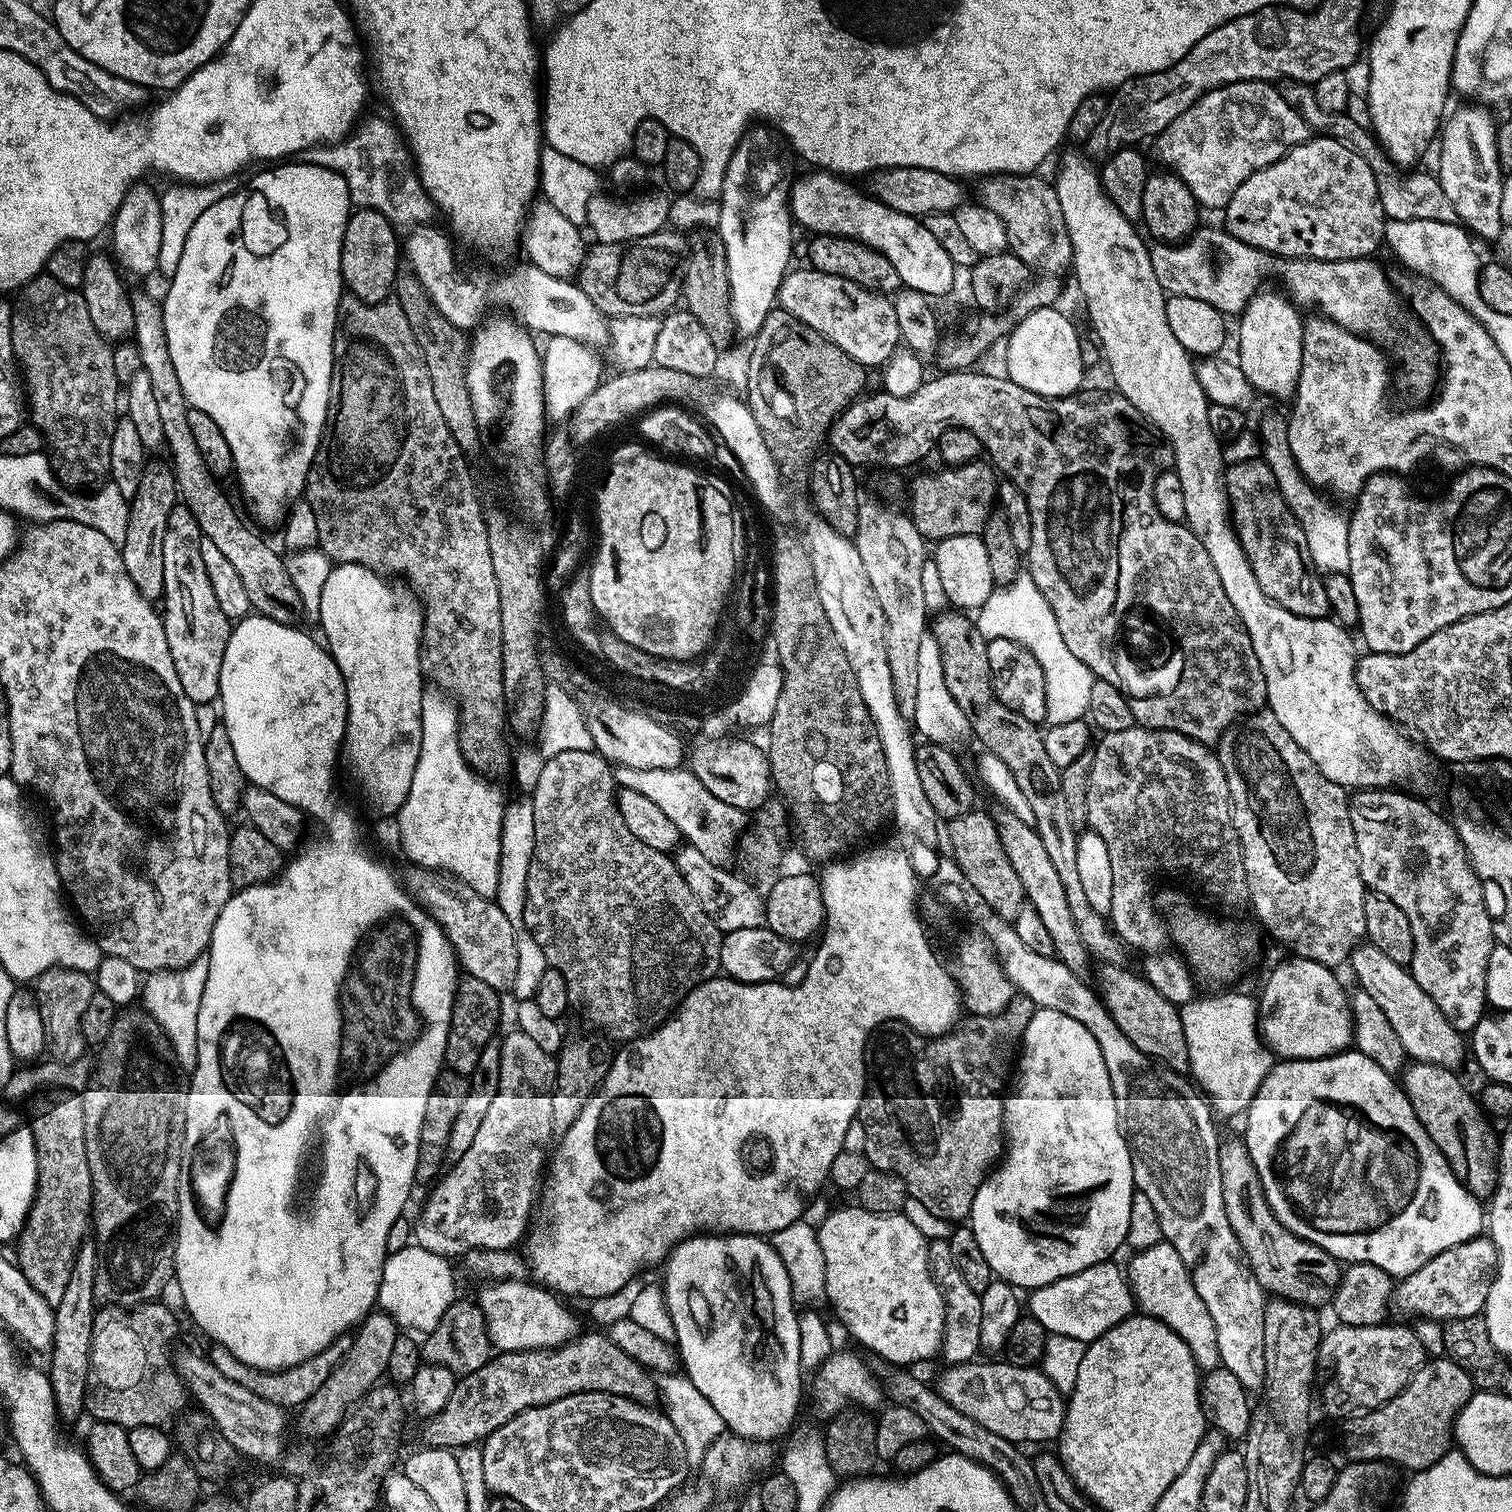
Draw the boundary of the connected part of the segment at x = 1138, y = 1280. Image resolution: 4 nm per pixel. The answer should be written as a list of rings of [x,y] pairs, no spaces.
[[[1161,1242],[1135,1253],[1131,1258],[1133,1260],[1126,1264],[1126,1275],[1132,1286],[1135,1307],[1143,1315],[1158,1318],[1170,1326],[1170,1330],[1190,1346],[1197,1369],[1212,1372],[1221,1367],[1218,1334],[1214,1330],[1210,1310],[1206,1310],[1206,1302],[1202,1302],[1202,1298],[1198,1298],[1198,1290],[1194,1290],[1192,1275],[1182,1262],[1182,1254],[1178,1254],[1174,1246]]]

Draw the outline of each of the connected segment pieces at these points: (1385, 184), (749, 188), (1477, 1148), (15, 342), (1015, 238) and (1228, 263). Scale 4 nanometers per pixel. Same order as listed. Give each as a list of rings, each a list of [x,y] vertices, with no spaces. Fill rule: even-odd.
[[[1285,81],[1279,89],[1286,102],[1302,116],[1302,120],[1308,124],[1309,129],[1321,135],[1331,136],[1332,139],[1343,141],[1365,159],[1374,176],[1375,185],[1378,187],[1379,202],[1382,204],[1385,219],[1394,221],[1438,221],[1447,224],[1458,222],[1457,211],[1454,210],[1453,204],[1446,197],[1446,192],[1442,188],[1437,175],[1414,170],[1407,173],[1405,175],[1407,177],[1402,179],[1403,171],[1389,159],[1384,149],[1380,147],[1375,135],[1365,125],[1364,127],[1360,126],[1359,122],[1352,118],[1349,113],[1321,110],[1313,85]]]
[[[756,127],[745,132],[744,139],[725,166],[722,190],[718,197],[718,231],[726,246],[732,326],[737,337],[747,338],[756,337],[762,322],[766,322],[769,312],[773,311],[777,303],[780,283],[789,271],[788,263],[792,260],[794,229],[788,207],[788,164],[772,141],[773,133],[767,127]]]
[[[1412,1062],[1403,1069],[1402,1087],[1410,1106],[1414,1106],[1414,1114],[1418,1122],[1430,1134],[1434,1146],[1448,1160],[1448,1165],[1454,1170],[1454,1174],[1460,1181],[1468,1187],[1469,1192],[1475,1194],[1477,1198],[1491,1197],[1492,1192],[1496,1189],[1496,1178],[1498,1175],[1498,1136],[1492,1133],[1493,1125],[1486,1119],[1475,1095],[1472,1096],[1464,1089],[1462,1081],[1456,1077],[1457,1073],[1450,1068],[1443,1068],[1437,1064],[1422,1064]]]
[[[50,275],[34,277],[19,289],[16,298],[16,304],[11,305],[12,349],[22,373],[23,387],[24,384],[28,387],[26,404],[32,407],[31,423],[44,436],[57,478],[76,490],[95,489],[110,476],[110,441],[118,419],[116,399],[122,396],[120,379],[114,374],[113,345],[104,340],[94,322],[90,322],[90,310],[86,310],[86,302],[79,291],[62,286],[62,282]]]
[[[1001,174],[998,176],[986,176],[979,181],[979,203],[984,207],[994,210],[998,218],[1006,226],[1006,238],[1008,239],[1007,251],[1012,252],[1018,258],[1022,258],[1024,265],[1033,273],[1044,278],[1060,278],[1072,267],[1072,243],[1070,234],[1066,230],[1066,222],[1062,218],[1062,206],[1058,202],[1058,194],[1051,183],[1048,184],[1040,177],[1040,174],[1025,174],[1022,176],[1010,176]]]
[[[1197,227],[1196,231],[1187,240],[1176,242],[1156,242],[1150,248],[1150,262],[1154,264],[1154,278],[1164,288],[1168,296],[1185,295],[1186,298],[1201,299],[1209,303],[1223,314],[1239,314],[1244,311],[1249,298],[1256,295],[1261,287],[1260,279],[1271,272],[1280,271],[1284,279],[1283,287],[1290,293],[1291,299],[1297,305],[1317,304],[1319,315],[1328,317],[1339,326],[1346,328],[1355,335],[1371,338],[1376,342],[1382,340],[1396,340],[1400,336],[1400,327],[1404,312],[1392,293],[1394,284],[1388,281],[1384,268],[1375,264],[1375,259],[1361,258],[1358,260],[1302,260],[1299,258],[1281,258],[1272,255],[1271,252],[1263,252],[1238,238],[1234,238],[1223,227],[1204,228]]]

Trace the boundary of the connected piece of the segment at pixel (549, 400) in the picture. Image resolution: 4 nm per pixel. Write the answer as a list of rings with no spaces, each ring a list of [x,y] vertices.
[[[562,335],[547,337],[543,345],[541,364],[543,366],[544,413],[547,421],[554,426],[564,423],[597,389],[605,372],[597,351],[577,339],[568,339]]]

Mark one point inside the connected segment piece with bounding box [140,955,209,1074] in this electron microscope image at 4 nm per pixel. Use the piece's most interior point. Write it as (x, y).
(172, 998)

